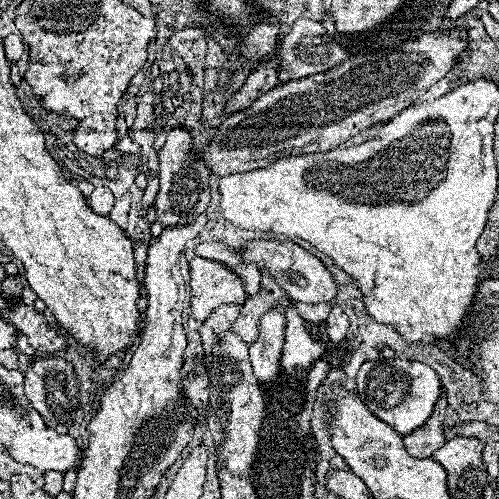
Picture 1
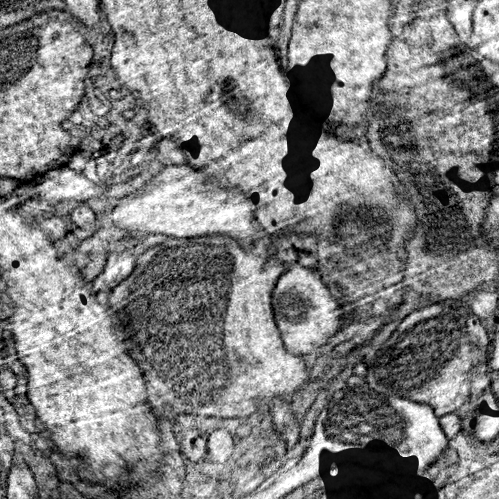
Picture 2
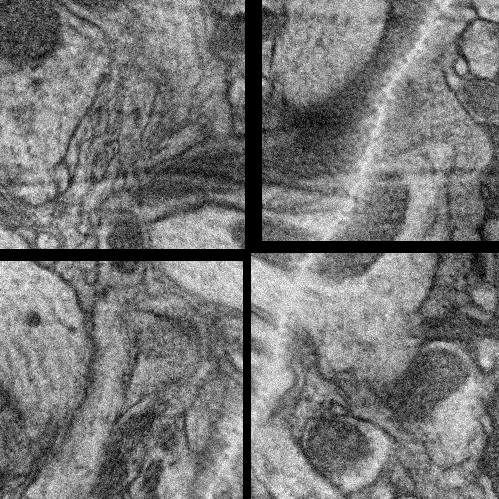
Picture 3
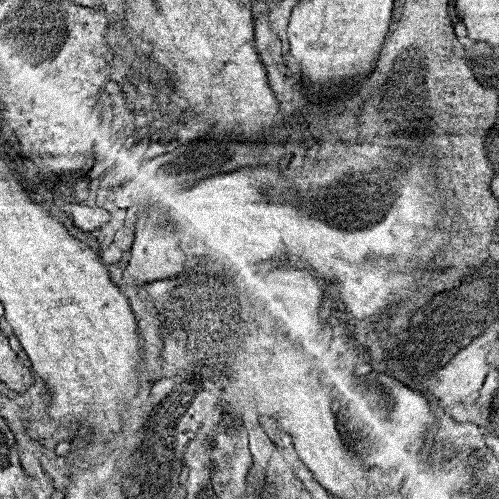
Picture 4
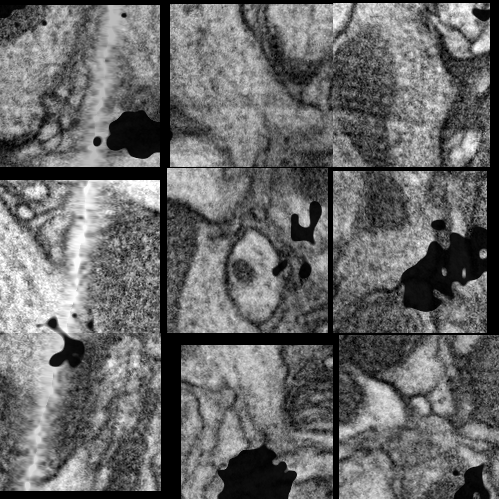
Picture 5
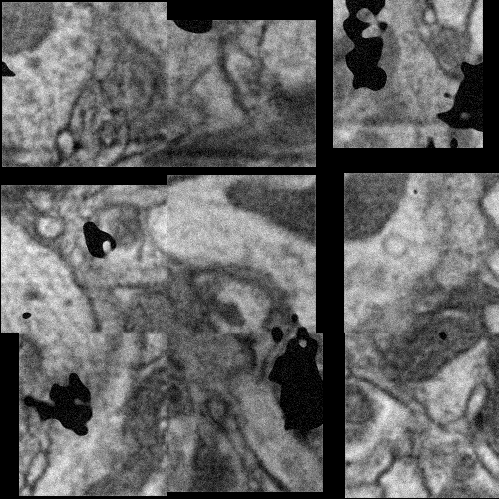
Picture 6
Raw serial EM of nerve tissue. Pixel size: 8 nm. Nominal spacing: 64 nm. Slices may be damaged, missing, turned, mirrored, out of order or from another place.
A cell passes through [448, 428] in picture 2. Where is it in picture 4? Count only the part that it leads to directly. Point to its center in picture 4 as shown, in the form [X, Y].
[465, 414]

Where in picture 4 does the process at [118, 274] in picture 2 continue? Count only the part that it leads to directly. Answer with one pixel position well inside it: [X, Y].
[155, 256]

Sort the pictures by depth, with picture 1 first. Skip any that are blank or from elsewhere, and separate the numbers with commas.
1, 3, 6, 4, 5, 2

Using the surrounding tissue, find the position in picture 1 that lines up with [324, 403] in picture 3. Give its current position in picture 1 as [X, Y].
[377, 346]

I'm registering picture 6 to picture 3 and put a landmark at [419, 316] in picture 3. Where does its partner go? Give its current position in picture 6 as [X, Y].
[434, 282]

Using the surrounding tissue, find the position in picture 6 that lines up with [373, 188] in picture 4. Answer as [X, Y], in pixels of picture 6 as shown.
[372, 199]

